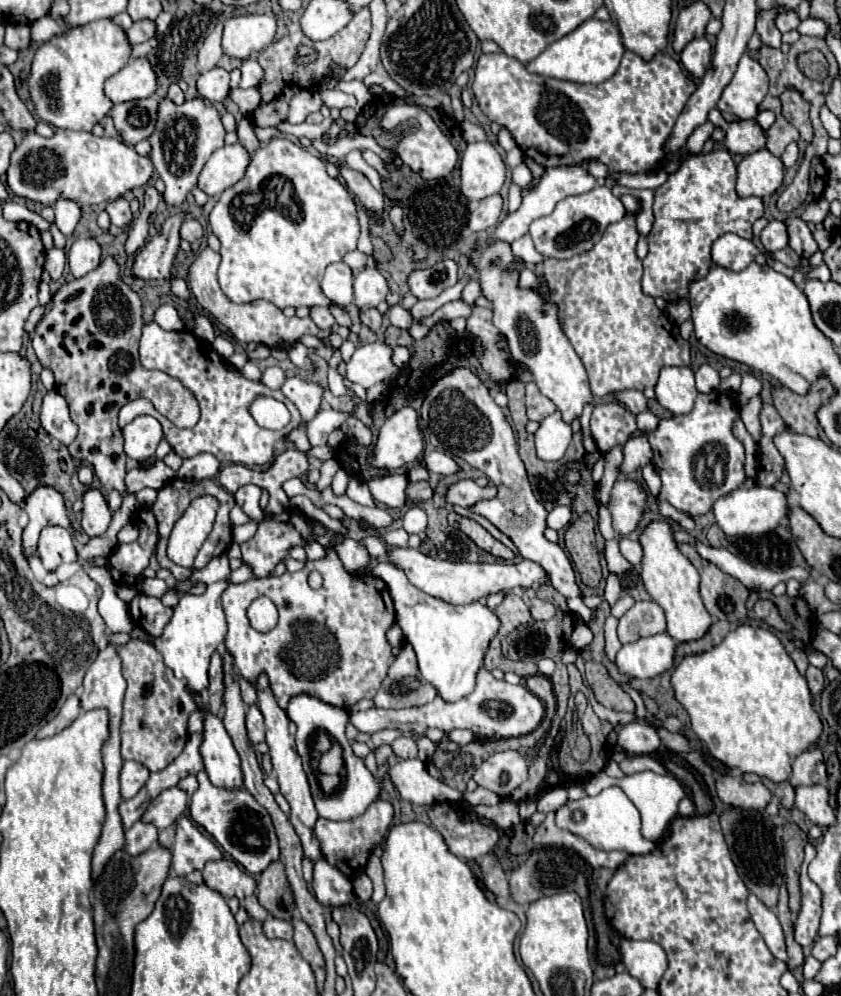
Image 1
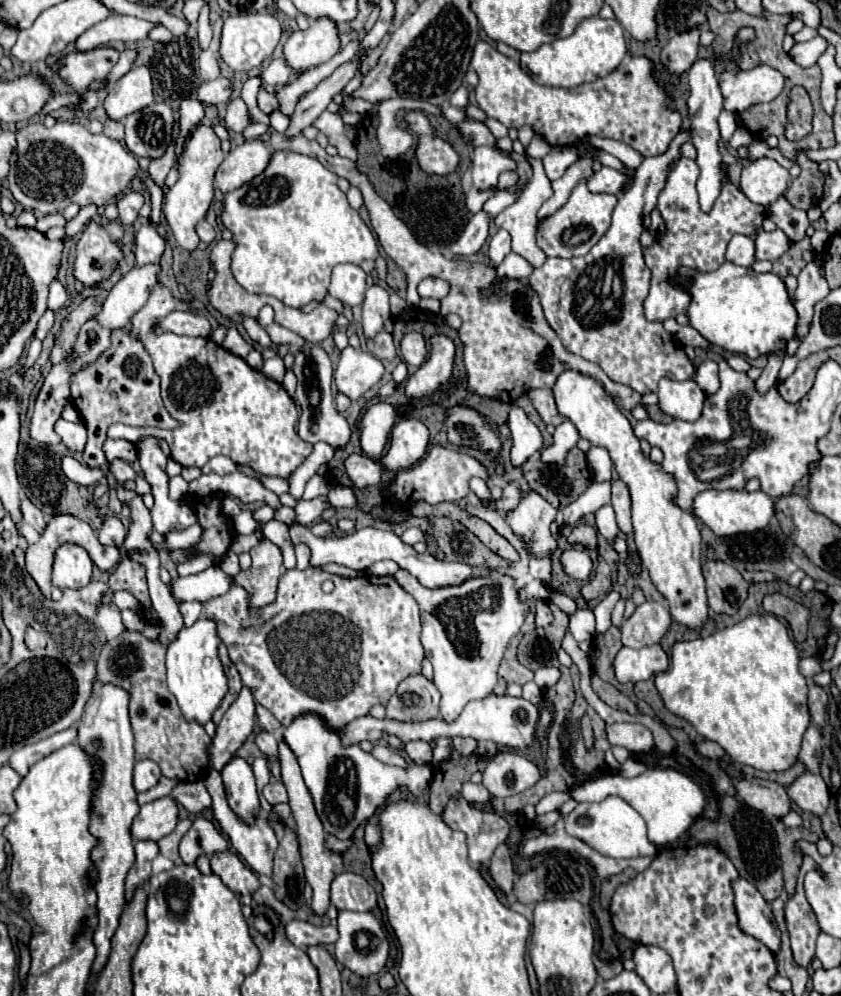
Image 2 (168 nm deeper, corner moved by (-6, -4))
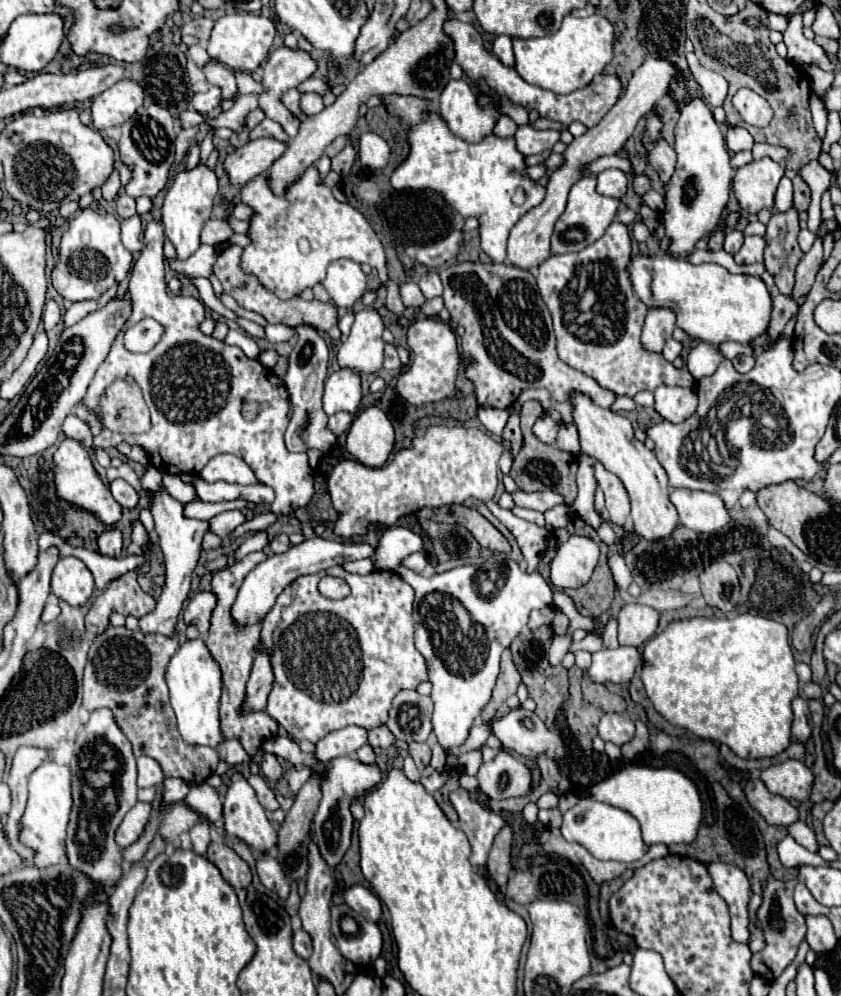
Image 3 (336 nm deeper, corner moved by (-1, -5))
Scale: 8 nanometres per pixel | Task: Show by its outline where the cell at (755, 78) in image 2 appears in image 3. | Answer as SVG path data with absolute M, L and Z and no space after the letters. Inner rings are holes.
M687 53L687 61L689 61L689 67L691 71L695 73L697 77L697 83L701 87L701 95L703 99L711 105L711 107L719 107L723 105L725 97L727 97L727 91L729 91L729 85L727 85L727 79L715 71L709 71L709 69L703 69L695 57L695 53Z

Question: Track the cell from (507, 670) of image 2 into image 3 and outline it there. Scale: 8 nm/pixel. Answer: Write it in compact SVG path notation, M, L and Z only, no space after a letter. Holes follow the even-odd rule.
M505 649L501 655L501 673L499 673L497 685L493 689L493 697L487 703L487 707L483 709L483 721L487 721L489 717L493 717L497 713L497 709L505 703L505 699L517 691L519 683L521 683L521 677L511 661L511 651Z

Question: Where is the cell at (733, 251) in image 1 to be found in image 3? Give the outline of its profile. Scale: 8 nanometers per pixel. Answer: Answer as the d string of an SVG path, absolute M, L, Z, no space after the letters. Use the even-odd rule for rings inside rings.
M729 231L727 235L725 235L725 251L727 253L731 253L731 255L735 255L739 249L743 247L743 233L741 231Z

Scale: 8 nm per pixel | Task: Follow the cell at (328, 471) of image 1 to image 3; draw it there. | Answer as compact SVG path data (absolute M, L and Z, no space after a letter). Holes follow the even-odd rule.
M257 531L257 533L253 533L251 537L243 539L243 543L237 547L237 551L235 551L235 561L241 561L247 553L265 549L267 543L269 543L269 533L267 533L267 531Z

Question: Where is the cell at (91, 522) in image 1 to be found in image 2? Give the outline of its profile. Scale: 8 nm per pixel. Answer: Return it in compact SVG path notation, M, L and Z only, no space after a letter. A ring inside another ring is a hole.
M108 518L98 532L98 540L104 546L122 546L124 538L126 538L126 528L120 518Z

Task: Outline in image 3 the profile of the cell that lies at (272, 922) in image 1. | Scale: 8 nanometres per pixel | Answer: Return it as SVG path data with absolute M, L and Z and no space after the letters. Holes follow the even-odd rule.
M303 929L295 931L295 933L293 933L293 949L295 949L295 953L297 953L299 957L309 959L309 957L311 957L311 949L313 949L309 933L305 933Z

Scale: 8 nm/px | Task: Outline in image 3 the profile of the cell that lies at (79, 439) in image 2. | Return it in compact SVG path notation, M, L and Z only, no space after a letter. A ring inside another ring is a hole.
M65 437L61 441L57 453L53 455L53 459L55 459L55 487L57 487L57 495L61 499L69 501L71 505L79 507L79 509L85 509L85 511L95 513L101 523L115 525L119 521L119 517L121 517L121 507L111 497L109 489L101 483L99 475L95 473L87 449L79 441L75 441L71 437Z

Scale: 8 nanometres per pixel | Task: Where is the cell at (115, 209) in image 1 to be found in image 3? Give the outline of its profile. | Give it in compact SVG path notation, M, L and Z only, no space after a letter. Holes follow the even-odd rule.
M121 193L117 197L117 213L119 217L127 219L127 217L133 217L135 215L135 199L133 197L127 197L127 193Z

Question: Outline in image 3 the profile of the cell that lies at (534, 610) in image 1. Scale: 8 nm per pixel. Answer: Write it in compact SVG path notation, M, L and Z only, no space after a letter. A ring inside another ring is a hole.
M551 607L533 611L531 617L529 617L529 627L531 627L531 629L537 629L537 627L541 627L541 625L551 625L553 615L555 615L555 611L553 611Z

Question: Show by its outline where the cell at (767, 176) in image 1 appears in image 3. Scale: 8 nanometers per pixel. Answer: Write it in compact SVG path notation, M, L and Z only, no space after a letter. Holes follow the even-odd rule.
M769 157L751 161L745 167L739 167L733 177L733 193L739 205L749 213L771 209L775 189L783 175L785 175L785 169Z

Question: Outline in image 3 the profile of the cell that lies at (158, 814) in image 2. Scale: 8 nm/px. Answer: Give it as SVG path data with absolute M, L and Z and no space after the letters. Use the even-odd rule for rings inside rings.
M137 803L125 815L123 823L117 829L117 837L115 837L121 849L127 849L127 845L133 845L143 835L143 829L147 827L147 821L151 819L151 809L153 809L151 803Z

